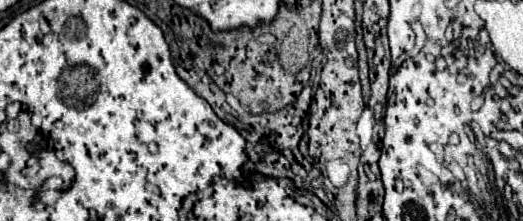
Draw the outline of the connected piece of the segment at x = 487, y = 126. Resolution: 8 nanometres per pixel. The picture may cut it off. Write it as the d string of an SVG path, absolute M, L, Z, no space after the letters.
M485 96L483 106L476 111L475 121L480 125L482 132L489 137L495 129L504 129L502 121L502 111L500 101L496 101L498 96Z

